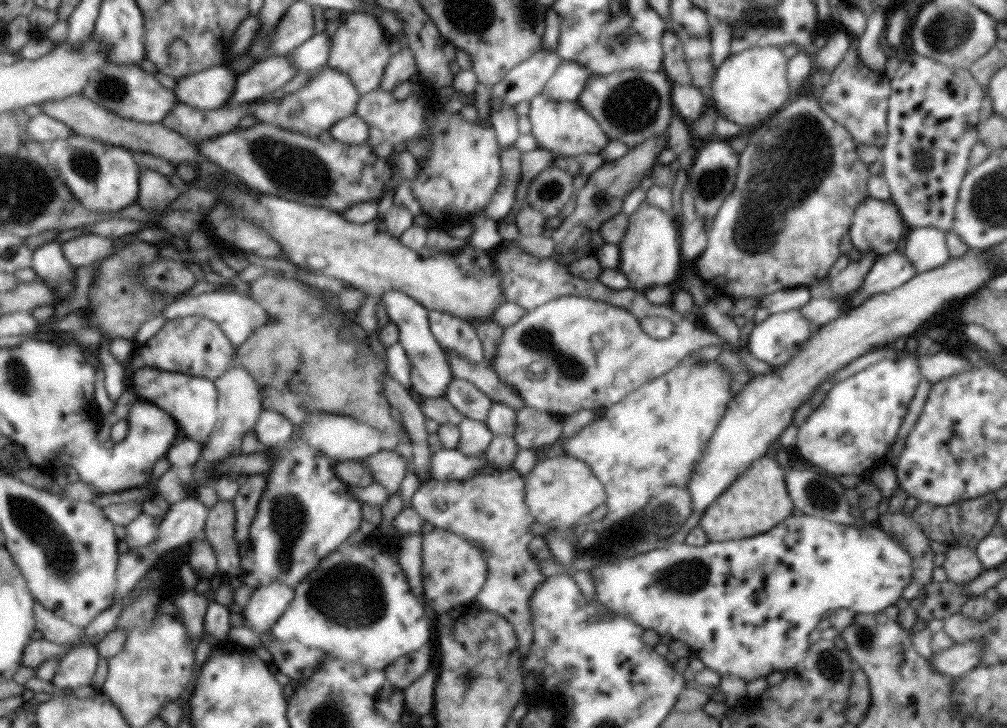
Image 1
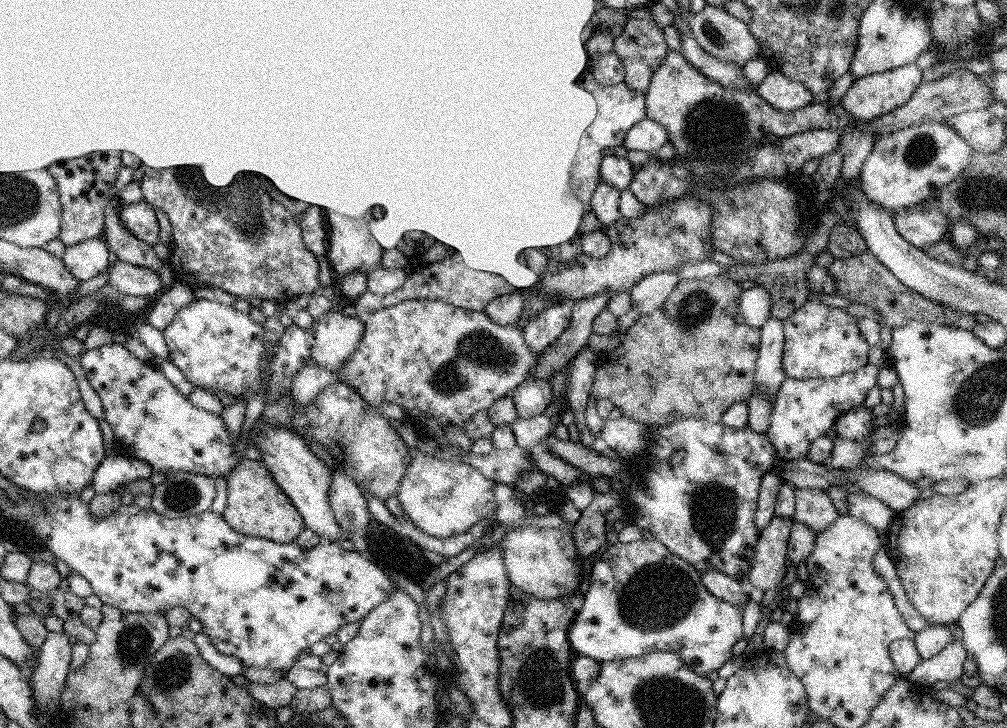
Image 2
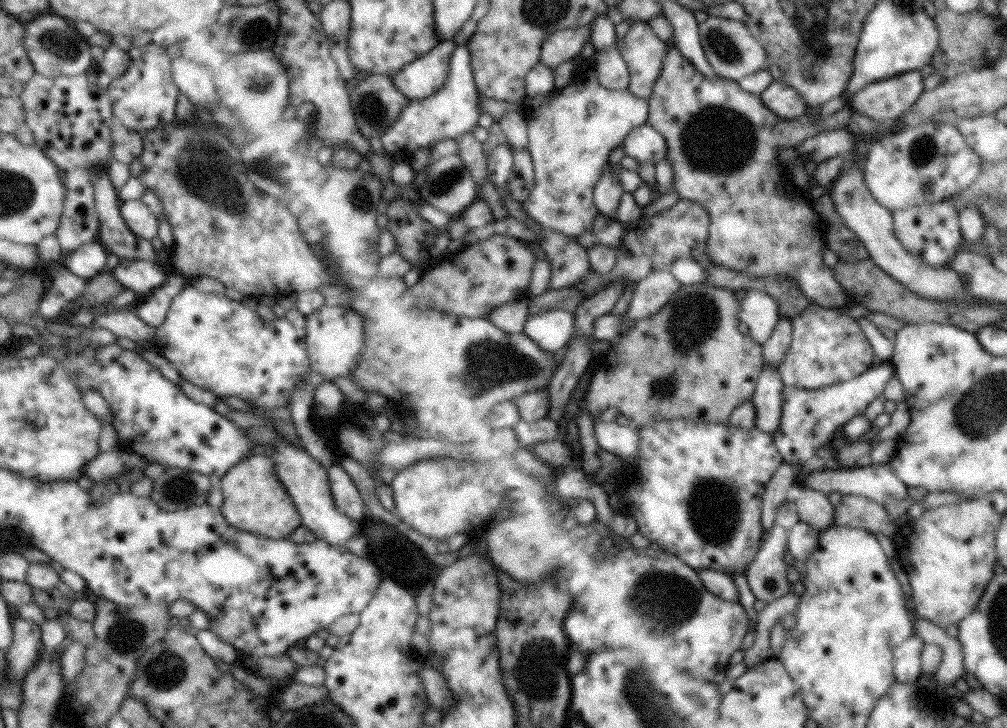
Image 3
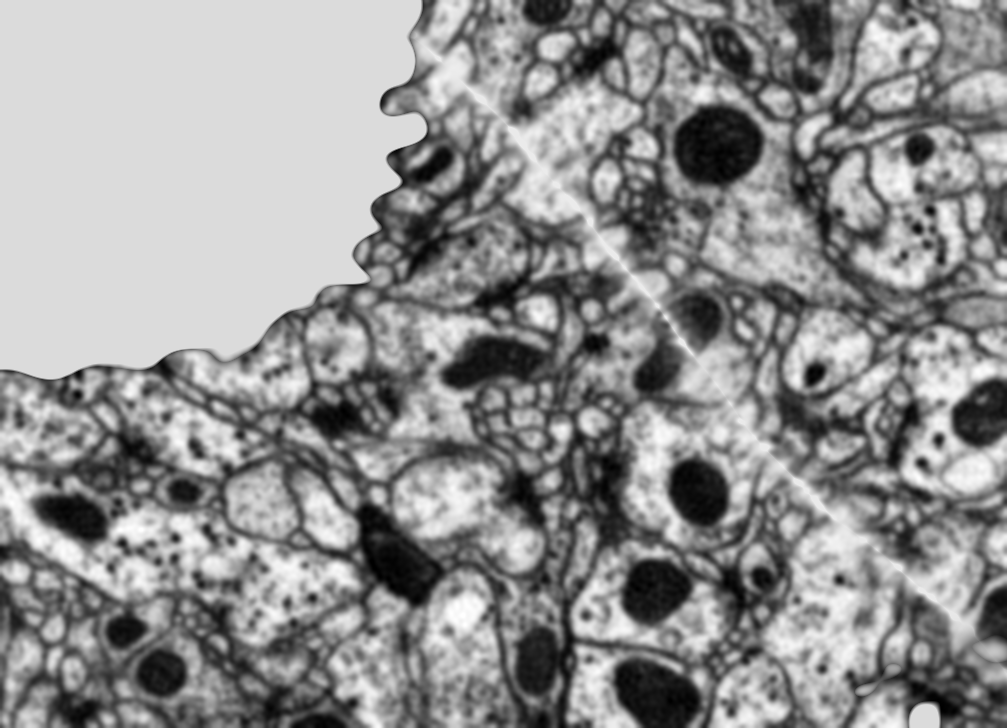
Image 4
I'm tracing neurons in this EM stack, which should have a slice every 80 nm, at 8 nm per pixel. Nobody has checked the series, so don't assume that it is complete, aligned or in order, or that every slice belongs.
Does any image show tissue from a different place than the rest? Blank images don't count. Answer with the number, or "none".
none

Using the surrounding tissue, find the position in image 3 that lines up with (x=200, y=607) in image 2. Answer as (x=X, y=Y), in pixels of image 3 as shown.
(x=196, y=601)

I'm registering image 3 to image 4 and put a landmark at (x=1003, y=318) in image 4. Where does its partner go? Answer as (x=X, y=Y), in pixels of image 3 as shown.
(x=1002, y=318)

